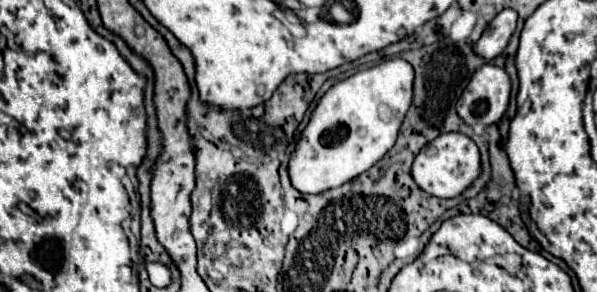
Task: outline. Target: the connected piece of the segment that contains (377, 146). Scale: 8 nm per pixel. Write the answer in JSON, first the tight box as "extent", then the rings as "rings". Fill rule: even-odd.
{"extent":[289,57,415,193],"rings":[[[401,57],[383,61],[371,69],[357,71],[355,75],[335,83],[317,103],[309,125],[305,127],[293,155],[289,161],[289,177],[297,191],[301,193],[323,193],[327,189],[339,187],[361,173],[369,171],[383,155],[395,145],[403,117],[411,107],[411,93],[413,93],[413,79],[415,71],[411,63]]]}

